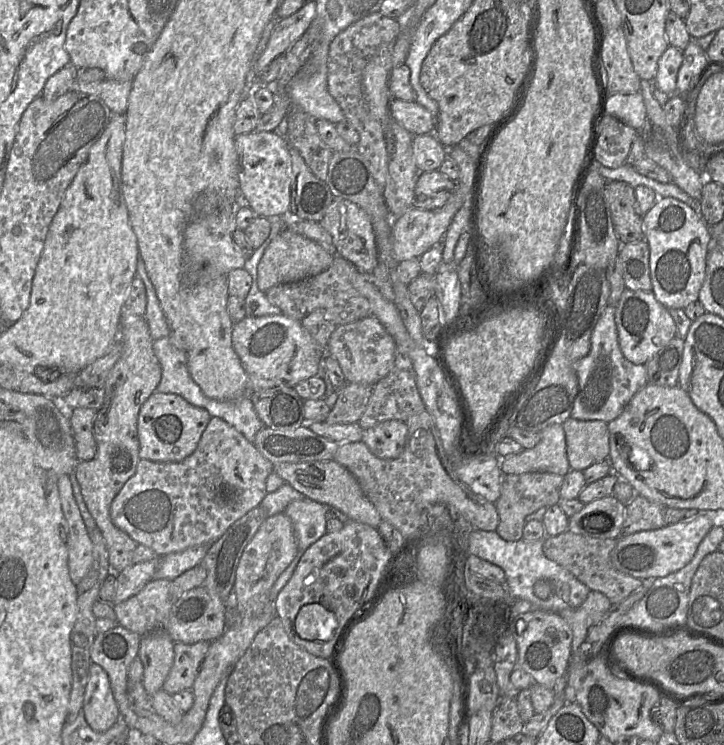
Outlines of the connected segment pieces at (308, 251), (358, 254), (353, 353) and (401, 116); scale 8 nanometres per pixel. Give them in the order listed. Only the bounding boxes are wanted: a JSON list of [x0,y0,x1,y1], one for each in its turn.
[[257,228,334,292],[319,198,379,274],[327,315,396,385],[389,99,437,136]]

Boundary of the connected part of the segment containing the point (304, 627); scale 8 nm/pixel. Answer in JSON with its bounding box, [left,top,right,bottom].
[295,603,335,640]

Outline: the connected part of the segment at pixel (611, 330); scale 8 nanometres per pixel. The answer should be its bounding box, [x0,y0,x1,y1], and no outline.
[570,306,647,424]

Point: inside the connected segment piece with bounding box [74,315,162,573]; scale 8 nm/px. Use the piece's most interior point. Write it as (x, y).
(135, 376)

